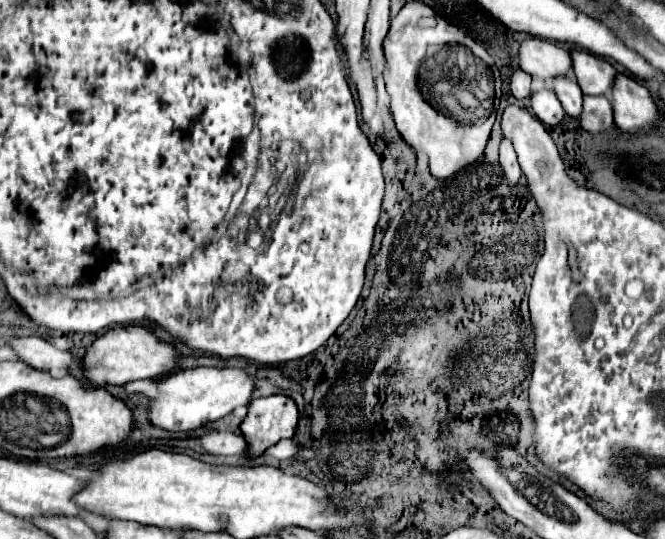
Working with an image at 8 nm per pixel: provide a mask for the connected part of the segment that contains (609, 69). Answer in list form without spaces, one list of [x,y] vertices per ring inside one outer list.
[[[572,49],[570,55],[576,81],[584,95],[606,95],[612,89],[616,69],[606,59],[582,49]]]

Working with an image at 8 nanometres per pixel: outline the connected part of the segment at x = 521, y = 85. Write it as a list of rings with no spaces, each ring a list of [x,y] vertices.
[[[516,69],[510,77],[510,91],[516,99],[530,97],[530,75],[524,73],[522,69]]]

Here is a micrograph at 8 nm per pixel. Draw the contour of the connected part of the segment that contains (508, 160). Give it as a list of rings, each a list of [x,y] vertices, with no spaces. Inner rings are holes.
[[[502,137],[502,141],[500,141],[500,165],[502,165],[502,171],[508,177],[510,185],[516,185],[518,179],[522,177],[522,171],[516,161],[516,153],[510,145],[510,139],[506,139],[506,137]]]

